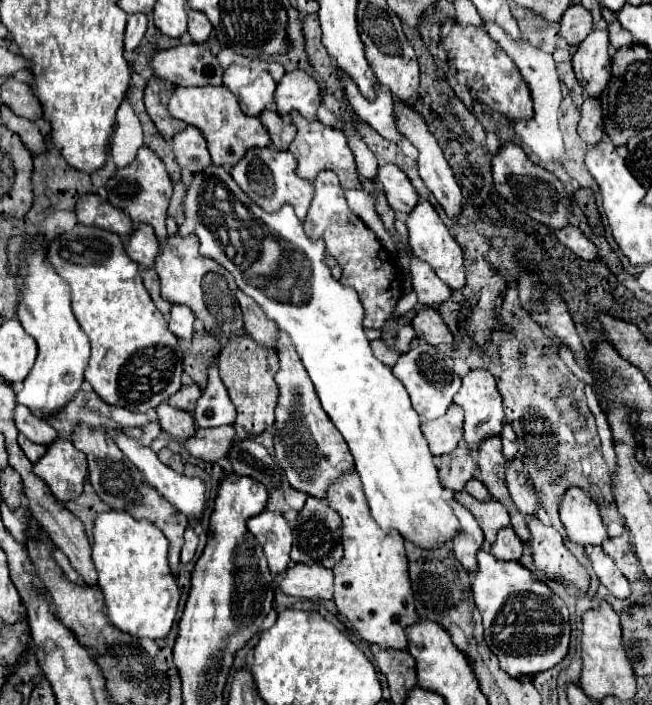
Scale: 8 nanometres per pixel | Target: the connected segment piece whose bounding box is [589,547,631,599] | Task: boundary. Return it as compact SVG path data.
M593 547L591 549L591 565L595 575L599 577L599 581L617 597L617 599L627 599L631 595L631 587L629 581L623 577L623 573L617 569L617 565L613 563L611 557L607 557L603 553L601 547Z

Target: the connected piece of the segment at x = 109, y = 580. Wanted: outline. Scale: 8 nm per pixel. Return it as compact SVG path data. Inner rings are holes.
M107 511L95 517L93 563L99 575L97 583L105 597L107 617L119 631L135 637L149 637L149 639L159 639L169 635L177 613L179 587L167 565L167 547L169 547L169 541L165 539L165 535L149 521L143 521L143 519L135 521L129 513L119 513L119 511Z

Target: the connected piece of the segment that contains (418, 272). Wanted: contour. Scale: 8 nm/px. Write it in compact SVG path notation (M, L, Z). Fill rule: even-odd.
M409 251L409 273L411 273L411 285L413 291L419 297L419 305L423 307L435 307L451 295L451 289L435 275L431 265L427 265L423 259L415 257L415 253Z

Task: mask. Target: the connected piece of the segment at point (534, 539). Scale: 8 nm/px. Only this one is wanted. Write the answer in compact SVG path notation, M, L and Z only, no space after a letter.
M533 515L527 517L527 529L529 541L525 541L525 547L529 547L529 551L533 553L535 567L543 571L543 575L549 579L565 581L571 589L571 595L575 591L587 591L589 573L563 545L563 537L553 527L543 525Z

